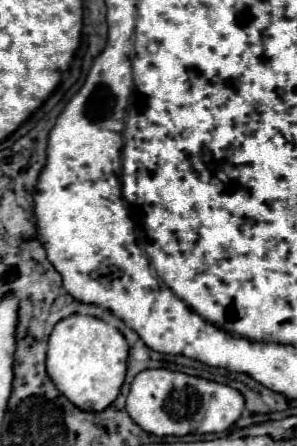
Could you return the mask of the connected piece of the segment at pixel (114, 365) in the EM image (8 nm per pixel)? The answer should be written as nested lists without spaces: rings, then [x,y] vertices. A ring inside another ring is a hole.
[[[68,316],[60,320],[50,334],[46,372],[50,380],[54,380],[54,386],[76,408],[82,408],[84,412],[102,412],[120,392],[126,376],[126,358],[128,342],[116,328],[90,316]]]

